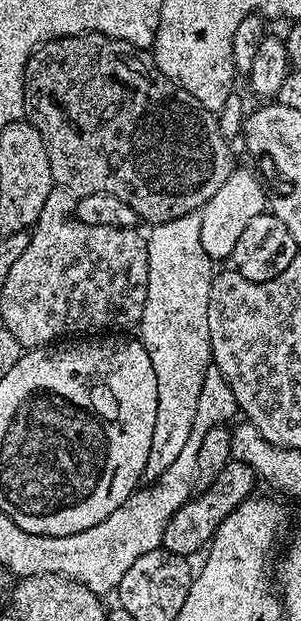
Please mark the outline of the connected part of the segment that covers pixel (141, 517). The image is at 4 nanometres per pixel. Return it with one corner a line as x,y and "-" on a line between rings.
210,366
205,373
204,384
200,389
199,402
196,403
196,414
193,420
193,428
188,435
188,440
184,443
183,450
180,451
179,457
160,475
157,481
149,482
144,486
136,489
134,493
121,504
116,511
112,512
108,519
101,520
94,527
90,527
85,531
78,531
75,535
56,535
49,537
48,535
30,534
30,576
40,576
46,573
60,573
67,577
84,584
92,592
99,595
105,595
110,590
117,590
123,575
136,559
140,559
141,555
147,554
148,551
161,548
164,529
168,525
168,521
172,515
176,513
188,501
192,495
195,486
195,471
197,452
200,451
200,442
204,439
204,435
208,433
215,425
227,424
235,414
239,412
238,404
235,396
232,395
231,389
226,384
225,379
220,375
217,368

